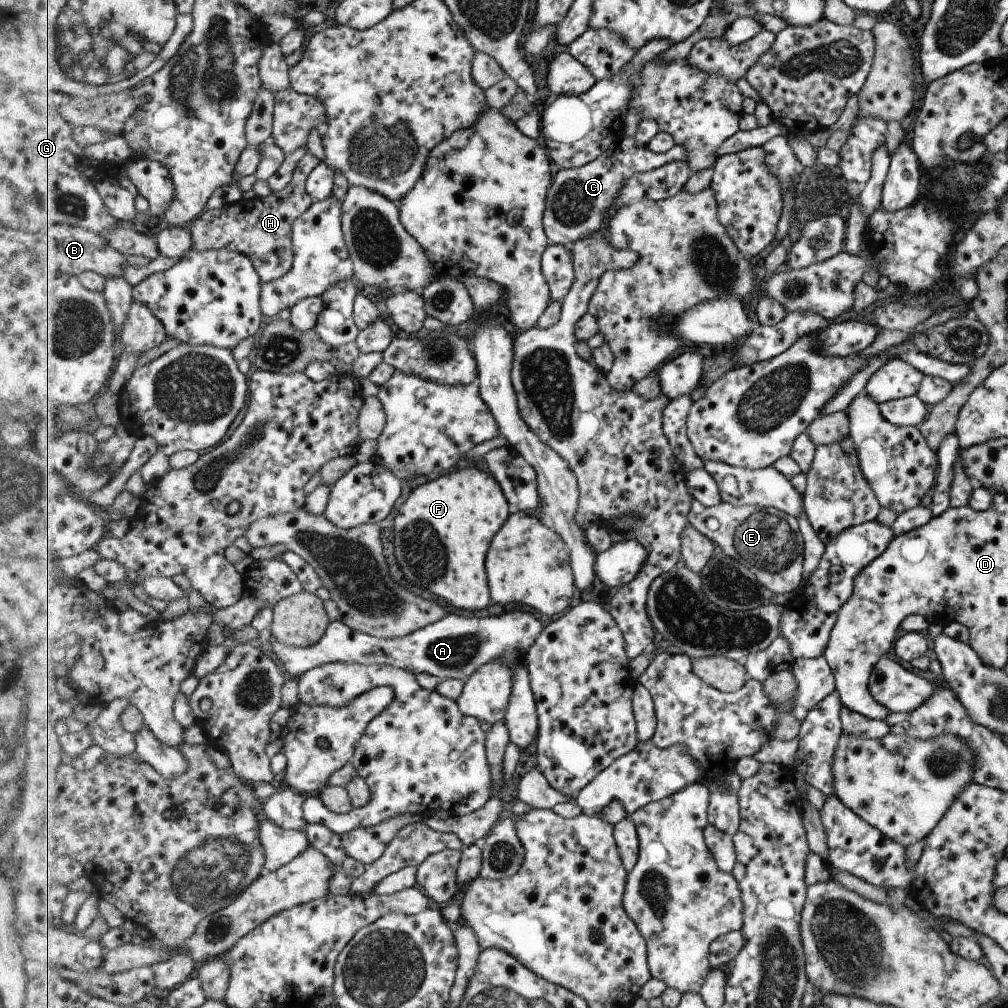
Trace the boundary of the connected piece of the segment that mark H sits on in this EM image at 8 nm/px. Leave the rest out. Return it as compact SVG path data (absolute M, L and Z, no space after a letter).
M307 150L300 164L297 165L293 180L281 192L274 192L269 197L257 197L251 200L243 198L240 204L233 203L225 206L225 208L207 208L189 227L189 230L192 231L193 250L205 252L211 249L229 249L248 255L259 271L263 282L271 282L281 275L288 273L294 263L294 244L292 243L293 225L313 206L315 199L313 195L308 193L306 185L309 175L319 166L319 163L321 161Z

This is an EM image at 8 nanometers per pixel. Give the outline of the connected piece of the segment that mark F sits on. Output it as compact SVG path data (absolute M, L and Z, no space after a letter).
M476 467L455 470L426 483L421 483L400 506L395 519L396 559L405 576L419 587L443 598L461 610L485 610L493 604L488 583L487 558L493 537L512 514L508 498L500 482Z

